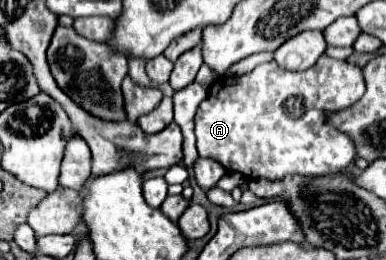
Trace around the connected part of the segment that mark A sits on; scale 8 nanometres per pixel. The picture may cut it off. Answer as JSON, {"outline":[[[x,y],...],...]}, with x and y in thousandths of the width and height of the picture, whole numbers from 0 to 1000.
{"outline":[[[832,215],[806,262],[785,277],[749,277],[723,262],[712,238],[692,238],[630,285],[624,300],[573,292],[541,338],[536,377],[516,400],[505,438],[505,523],[516,600],[552,608],[588,654],[624,662],[635,685],[692,685],[728,692],[749,669],[775,677],[852,677],[904,646],[920,615],[920,562],[904,523],[873,508],[847,477],[847,423],[889,423],[920,400],[946,354],[946,308],[935,262],[889,231]]]}

